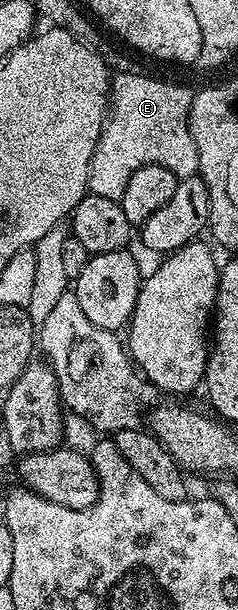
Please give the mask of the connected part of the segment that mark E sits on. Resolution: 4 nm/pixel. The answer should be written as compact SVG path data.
M138 71L116 73L110 81L109 109L106 111L104 128L92 154L91 168L88 170L88 191L97 196L120 201L127 180L141 167L159 166L171 171L180 180L192 178L198 172L198 148L189 128L190 106L194 91L187 87L153 78Z

